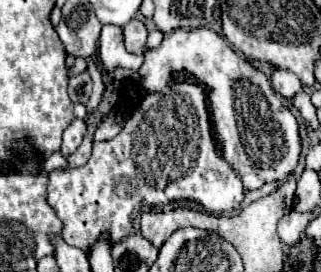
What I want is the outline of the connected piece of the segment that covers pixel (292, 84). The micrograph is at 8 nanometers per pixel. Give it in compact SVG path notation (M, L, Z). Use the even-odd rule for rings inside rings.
M275 70L271 76L271 86L275 92L279 92L287 100L291 100L295 94L305 90L303 84L299 82L297 74L291 74L289 70Z

